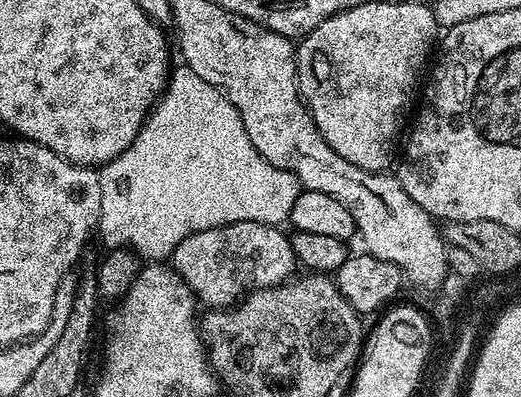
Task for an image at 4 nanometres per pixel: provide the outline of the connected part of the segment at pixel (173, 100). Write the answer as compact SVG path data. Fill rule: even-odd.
M187 68L180 69L174 69L170 73L165 93L161 95L153 113L149 115L145 126L139 132L139 136L135 136L132 144L118 158L106 162L99 170L99 196L101 197L99 231L101 230L102 240L109 242L113 238L112 245L114 247L128 248L145 260L168 259L174 248L183 239L195 232L203 232L212 226L226 226L229 222L265 222L268 226L280 227L289 222L291 208L303 189L292 170L280 170L278 166L272 166L267 159L259 156L259 152L247 136L241 114L225 99L221 91L216 90L211 84L207 84L207 80L199 80L199 76L195 76L195 72L191 72Z

